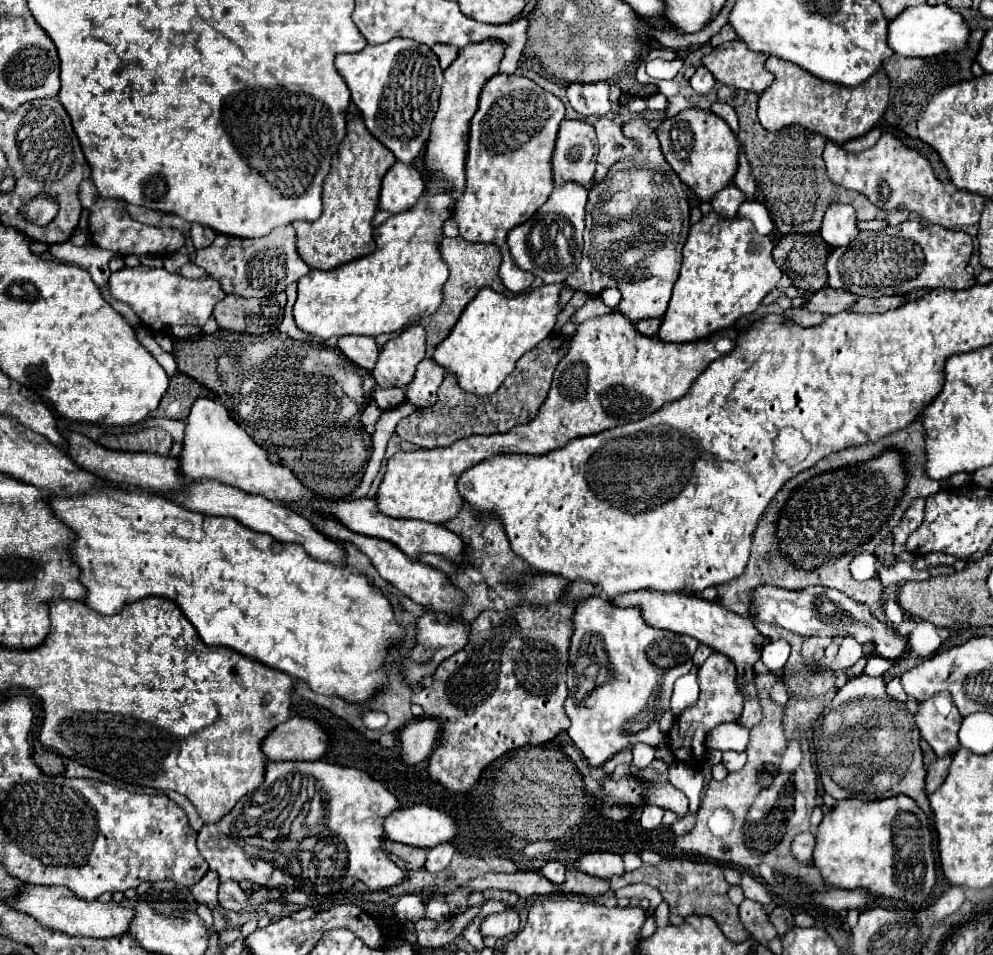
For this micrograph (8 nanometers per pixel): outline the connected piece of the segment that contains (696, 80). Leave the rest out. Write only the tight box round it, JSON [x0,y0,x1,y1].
[690,65,716,95]

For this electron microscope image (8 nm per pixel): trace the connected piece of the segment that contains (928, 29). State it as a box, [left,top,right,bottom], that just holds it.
[888,5,970,57]

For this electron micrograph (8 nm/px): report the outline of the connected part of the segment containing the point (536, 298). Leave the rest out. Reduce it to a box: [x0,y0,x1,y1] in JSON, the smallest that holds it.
[430,283,562,393]

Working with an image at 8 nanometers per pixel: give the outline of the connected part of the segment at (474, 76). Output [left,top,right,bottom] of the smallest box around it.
[424,41,504,217]

